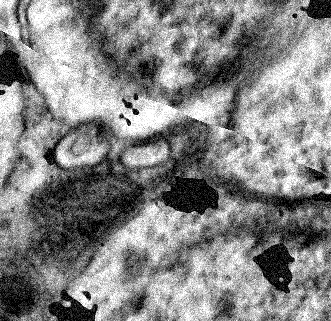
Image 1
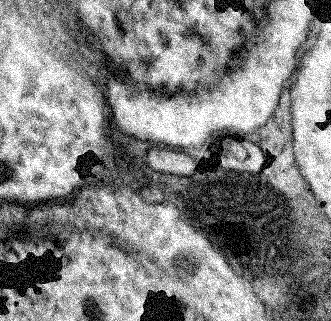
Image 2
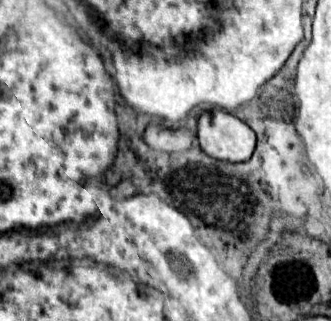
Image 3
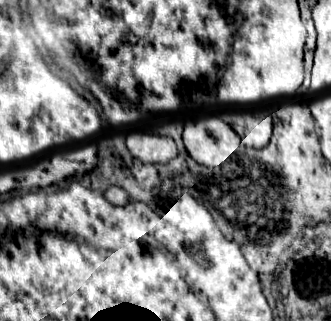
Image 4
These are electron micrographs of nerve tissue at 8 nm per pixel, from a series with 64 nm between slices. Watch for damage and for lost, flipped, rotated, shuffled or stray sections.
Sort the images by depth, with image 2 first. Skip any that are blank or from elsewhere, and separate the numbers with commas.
2, 1, 4, 3

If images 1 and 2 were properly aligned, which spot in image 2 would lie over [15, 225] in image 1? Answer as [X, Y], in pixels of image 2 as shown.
[302, 231]

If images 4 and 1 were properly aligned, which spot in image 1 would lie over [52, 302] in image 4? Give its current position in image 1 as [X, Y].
[247, 294]

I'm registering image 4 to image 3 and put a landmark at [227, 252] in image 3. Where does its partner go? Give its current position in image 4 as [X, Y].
[247, 247]

